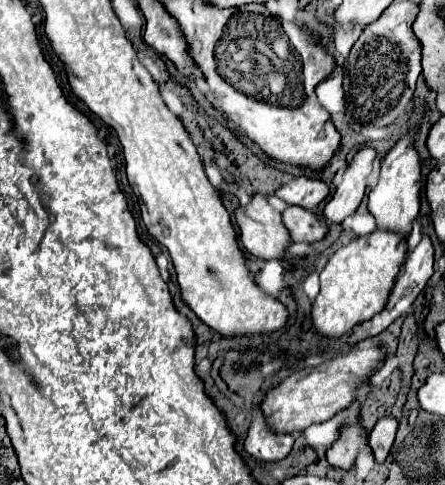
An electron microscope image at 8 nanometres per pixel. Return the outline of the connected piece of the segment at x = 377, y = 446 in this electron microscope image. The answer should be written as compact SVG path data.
M382 417L374 425L374 429L370 431L370 447L374 451L376 463L384 463L386 461L386 457L390 453L390 447L394 443L396 429L398 429L398 421L394 417Z

